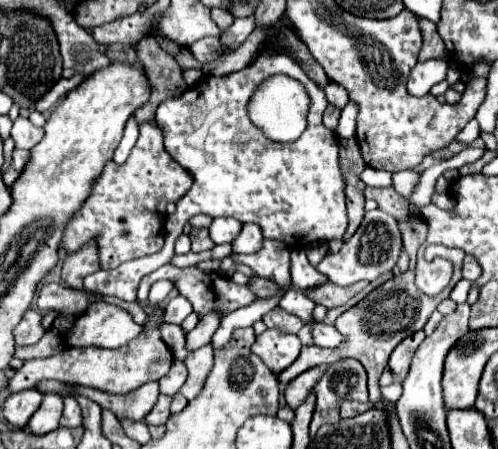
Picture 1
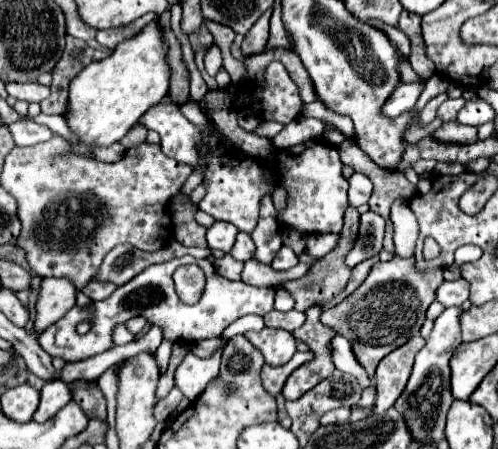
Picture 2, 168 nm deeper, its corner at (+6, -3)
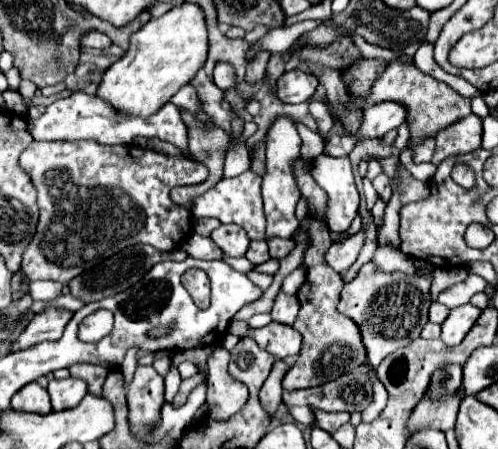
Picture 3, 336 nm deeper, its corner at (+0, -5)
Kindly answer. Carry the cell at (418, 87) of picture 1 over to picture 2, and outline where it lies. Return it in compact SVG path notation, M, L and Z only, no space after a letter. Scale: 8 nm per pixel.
M399 84L383 104L381 114L387 118L397 118L399 114L409 112L415 106L421 90L423 84Z

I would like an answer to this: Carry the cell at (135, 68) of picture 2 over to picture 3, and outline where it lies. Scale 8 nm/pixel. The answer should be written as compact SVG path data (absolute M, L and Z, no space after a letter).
M175 6L159 18L151 18L129 40L129 50L113 62L101 78L97 96L105 98L123 116L149 118L185 84L193 80L207 58L207 28L199 6Z

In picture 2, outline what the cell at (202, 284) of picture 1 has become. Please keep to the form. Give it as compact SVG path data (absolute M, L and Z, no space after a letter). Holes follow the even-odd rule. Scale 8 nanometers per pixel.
M181 256L181 258L173 258L169 262L161 262L161 264L153 264L153 266L145 268L145 272L137 274L127 284L119 286L107 300L93 302L89 306L75 306L69 314L65 314L65 318L61 322L53 324L49 330L39 334L37 342L51 358L61 358L65 362L81 362L81 360L97 356L97 354L115 346L113 344L115 326L125 324L129 318L143 316L147 320L147 324L161 328L163 340L171 340L171 342L179 342L179 344L195 344L205 338L221 336L221 332L231 322L235 322L237 318L245 316L245 314L265 316L273 308L273 296L275 296L275 290L269 286L261 286L261 288L249 286L245 282L233 282L233 280L221 276L217 272L217 268L209 262L209 258L197 260L193 256ZM181 264L197 264L205 270L205 276L207 276L205 292L203 292L201 300L193 306L185 306L179 300L179 296L175 294L171 276L173 276L175 268L179 268ZM81 320L93 322L93 328L85 336L79 336L75 332L75 326Z

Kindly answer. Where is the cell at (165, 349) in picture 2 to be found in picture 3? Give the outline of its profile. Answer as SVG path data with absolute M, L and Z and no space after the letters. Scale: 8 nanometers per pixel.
M171 364L169 372L167 372L167 376L165 376L165 400L167 400L167 402L173 400L173 396L175 396L179 390L179 384L181 384L179 372L177 372L177 368Z

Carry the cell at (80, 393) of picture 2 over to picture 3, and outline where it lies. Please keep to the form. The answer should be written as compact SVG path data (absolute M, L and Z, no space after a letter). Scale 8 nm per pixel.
M77 364L77 366L71 366L69 372L71 372L73 378L85 380L89 394L93 394L93 396L101 396L105 378L107 378L107 374L109 374L107 368L95 366L95 364Z

